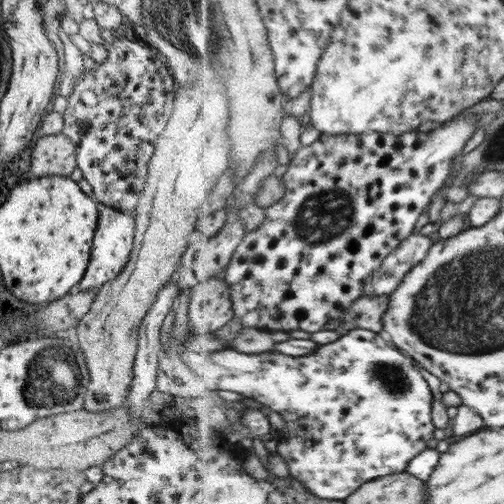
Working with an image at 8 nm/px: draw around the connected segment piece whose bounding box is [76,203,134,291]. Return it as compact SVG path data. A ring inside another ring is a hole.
M96 203L96 205L98 217L97 226L92 236L91 256L89 256L86 271L83 272L83 276L76 286L80 291L87 289L97 290L108 280L114 279L127 262L134 238L134 220L130 213L109 208L101 203Z

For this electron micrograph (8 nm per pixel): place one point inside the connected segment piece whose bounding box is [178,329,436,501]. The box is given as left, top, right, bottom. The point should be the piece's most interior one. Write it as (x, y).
(356, 409)

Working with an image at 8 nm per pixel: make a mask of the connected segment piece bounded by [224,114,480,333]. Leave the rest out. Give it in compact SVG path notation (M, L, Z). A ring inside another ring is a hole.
M465 114L448 120L432 131L423 133L420 131L401 134L372 132L358 135L337 135L335 138L321 134L314 143L299 148L291 157L288 171L282 178L287 185L286 194L282 199L269 207L266 207L266 219L255 232L246 233L243 243L238 246L230 266L224 271L228 285L232 288L232 300L234 302L234 318L245 327L259 328L259 330L281 330L289 333L292 330L306 330L316 333L323 330L323 326L329 320L343 318L344 312L357 300L364 296L364 280L381 266L381 263L405 240L411 236L417 228L417 222L423 214L423 210L431 204L431 198L443 188L451 174L451 165L455 156L464 154L477 142L480 131L477 129L479 116L465 116Z

